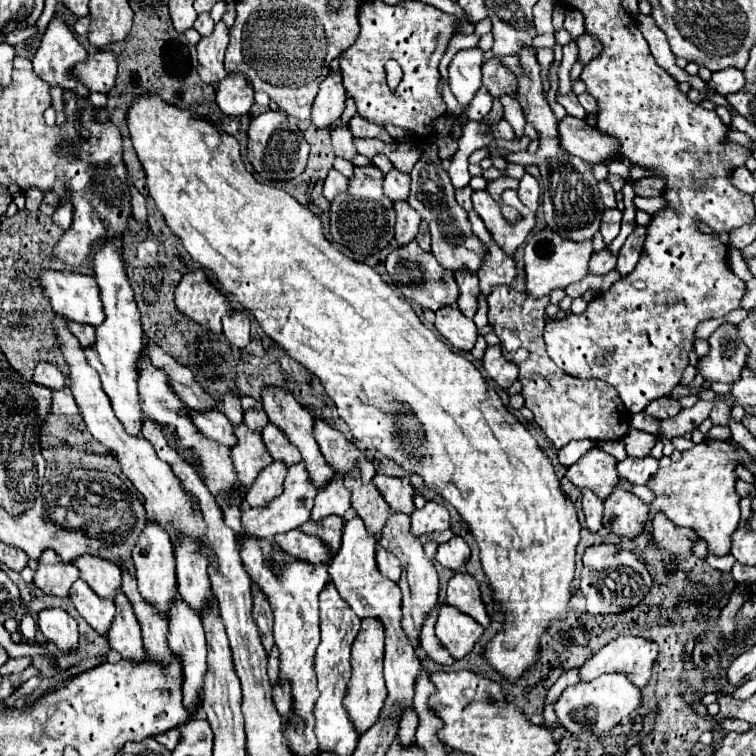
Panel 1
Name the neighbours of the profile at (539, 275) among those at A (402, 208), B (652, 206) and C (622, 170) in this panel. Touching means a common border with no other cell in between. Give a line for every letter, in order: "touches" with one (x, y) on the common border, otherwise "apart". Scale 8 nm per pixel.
A: apart
B: apart
C: apart

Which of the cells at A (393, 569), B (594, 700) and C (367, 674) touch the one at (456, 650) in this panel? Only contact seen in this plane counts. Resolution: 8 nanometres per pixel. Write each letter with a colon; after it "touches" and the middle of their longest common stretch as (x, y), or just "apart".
A: apart
B: apart
C: apart

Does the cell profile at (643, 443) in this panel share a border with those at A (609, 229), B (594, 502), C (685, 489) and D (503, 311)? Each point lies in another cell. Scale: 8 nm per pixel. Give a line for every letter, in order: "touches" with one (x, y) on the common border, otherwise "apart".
A: apart
B: apart
C: apart
D: touches (625, 433)

